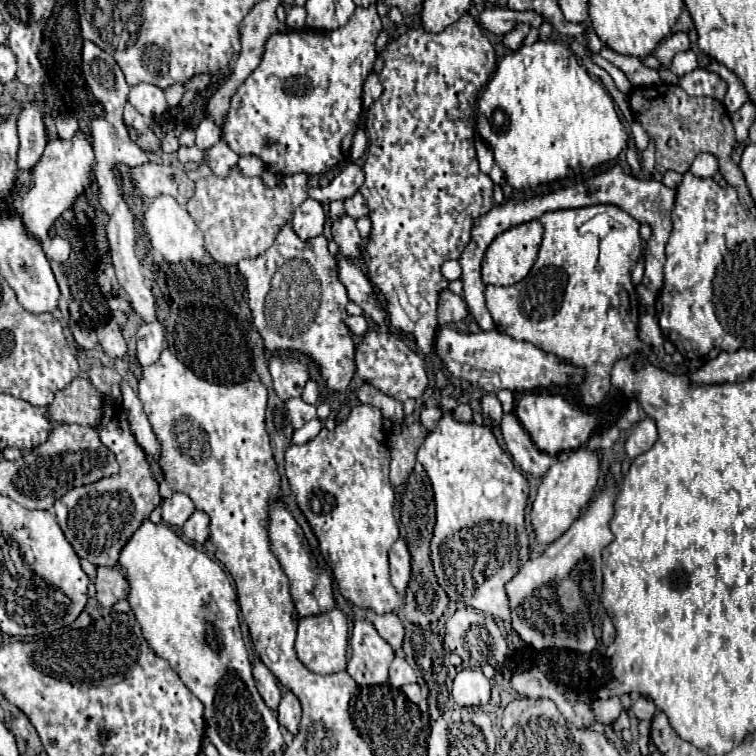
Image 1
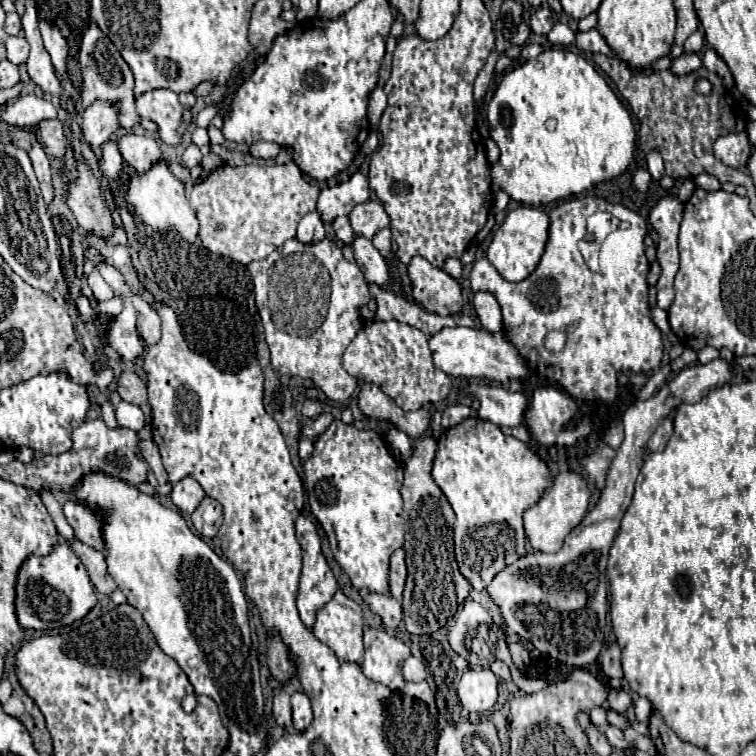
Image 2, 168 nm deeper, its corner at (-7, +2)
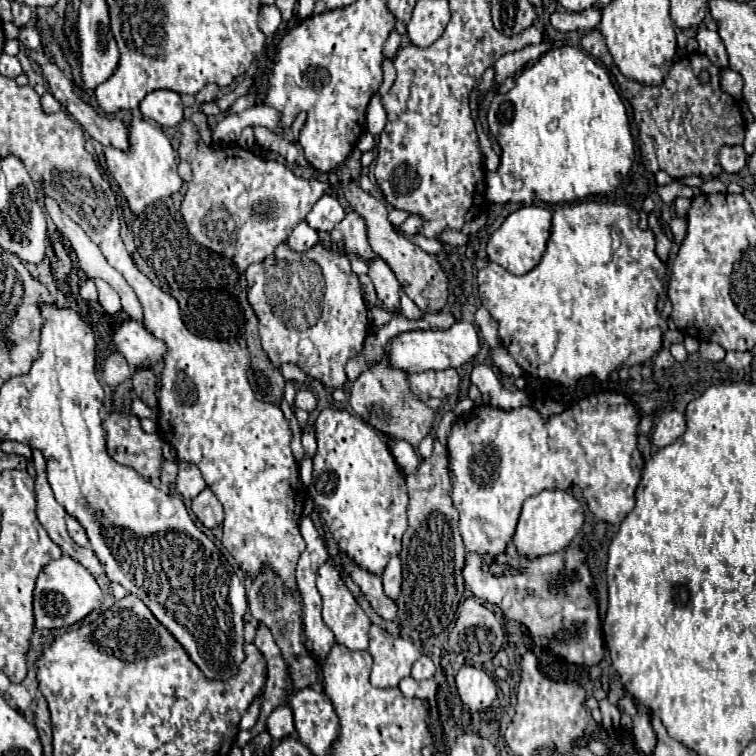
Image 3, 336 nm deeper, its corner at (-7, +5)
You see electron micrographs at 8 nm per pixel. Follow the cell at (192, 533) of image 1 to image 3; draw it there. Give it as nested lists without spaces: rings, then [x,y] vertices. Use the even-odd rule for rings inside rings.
[[[204,488],[194,500],[192,500],[192,512],[206,528],[216,528],[224,520],[224,510],[220,500],[210,488]]]

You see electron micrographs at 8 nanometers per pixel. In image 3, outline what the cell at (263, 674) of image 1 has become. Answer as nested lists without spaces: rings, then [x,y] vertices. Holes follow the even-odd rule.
[[[282,704],[282,706],[274,708],[272,714],[268,716],[266,728],[274,740],[282,740],[282,738],[294,734],[294,716],[292,716],[290,706]]]

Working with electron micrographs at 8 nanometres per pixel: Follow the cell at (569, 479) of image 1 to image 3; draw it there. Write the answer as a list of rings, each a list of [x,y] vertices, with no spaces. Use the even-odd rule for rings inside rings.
[[[544,490],[542,496],[532,496],[524,502],[518,528],[514,534],[514,546],[526,556],[544,556],[564,550],[584,524],[584,508],[570,490]]]

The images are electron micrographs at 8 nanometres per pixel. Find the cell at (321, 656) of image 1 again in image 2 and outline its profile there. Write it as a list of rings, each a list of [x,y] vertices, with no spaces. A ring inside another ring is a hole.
[[[338,589],[334,597],[318,611],[312,633],[316,639],[326,643],[342,661],[360,663],[364,657],[362,629],[362,607]]]

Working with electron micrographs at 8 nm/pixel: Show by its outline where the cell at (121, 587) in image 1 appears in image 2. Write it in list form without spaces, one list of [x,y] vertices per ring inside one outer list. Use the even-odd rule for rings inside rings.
[[[66,541],[74,553],[78,555],[78,559],[84,563],[84,567],[88,569],[88,575],[90,575],[90,581],[94,583],[94,587],[100,591],[100,593],[106,593],[110,595],[114,589],[116,589],[116,583],[114,579],[108,575],[108,569],[106,569],[106,559],[104,559],[104,553],[80,543],[80,541]]]

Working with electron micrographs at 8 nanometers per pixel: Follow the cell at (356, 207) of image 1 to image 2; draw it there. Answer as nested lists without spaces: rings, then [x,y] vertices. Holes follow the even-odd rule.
[[[366,201],[366,203],[356,205],[350,211],[348,219],[350,219],[350,225],[352,225],[354,237],[364,235],[366,239],[372,239],[376,235],[376,231],[390,225],[388,213],[382,209],[380,203],[374,203],[374,201]]]

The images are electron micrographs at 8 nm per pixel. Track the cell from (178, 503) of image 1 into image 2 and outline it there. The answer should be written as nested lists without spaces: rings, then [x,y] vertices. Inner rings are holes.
[[[190,475],[180,479],[180,483],[176,483],[172,487],[172,493],[170,493],[172,503],[184,513],[192,513],[198,507],[198,503],[204,499],[204,495],[206,493],[200,487],[200,483],[196,479],[192,479]]]

